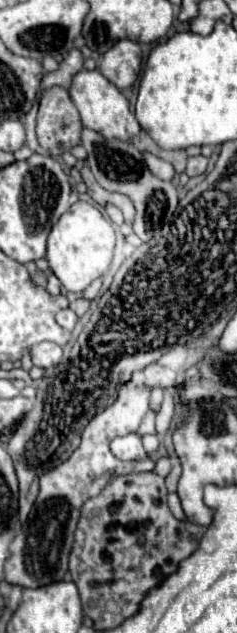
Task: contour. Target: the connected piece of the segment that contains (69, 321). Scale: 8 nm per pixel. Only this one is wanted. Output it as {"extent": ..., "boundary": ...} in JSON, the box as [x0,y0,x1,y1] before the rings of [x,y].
{"extent":[57,309,79,331],"boundary":[[[63,309],[63,311],[59,311],[59,313],[57,313],[57,321],[59,321],[59,325],[63,325],[65,329],[73,331],[75,323],[79,321],[79,317],[77,317],[71,309]]]}

